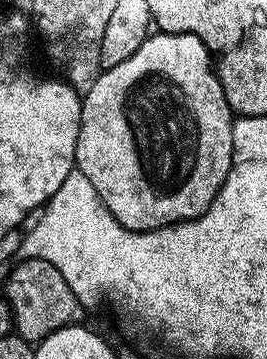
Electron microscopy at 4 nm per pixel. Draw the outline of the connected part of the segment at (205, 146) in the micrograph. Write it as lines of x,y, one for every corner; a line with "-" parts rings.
157,32
146,38
139,48
139,52
135,52
135,56
131,56
131,60
123,60
123,64
98,74
95,84
83,96
75,166
76,169
81,171
81,177
91,184
91,188
95,188
95,192
101,197
105,207
124,226
139,230
156,230
158,226
171,226
174,222
183,222
187,218
194,217
206,199
221,191
221,186
225,183
225,177
233,163
233,123
235,115
229,109
227,100
223,96
221,79
215,66
213,70
209,58
211,58
211,51
195,35

